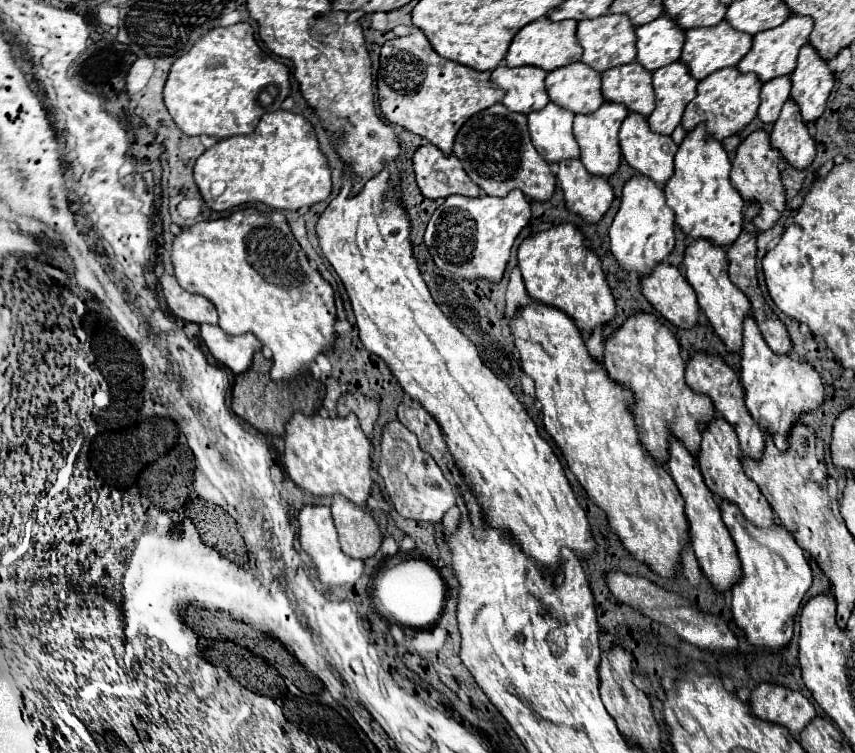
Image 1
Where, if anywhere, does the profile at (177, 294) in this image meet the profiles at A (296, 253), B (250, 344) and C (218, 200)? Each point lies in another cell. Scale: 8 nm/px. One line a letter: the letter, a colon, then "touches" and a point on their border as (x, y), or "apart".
A: touches (199, 296)
B: touches (209, 323)
C: apart

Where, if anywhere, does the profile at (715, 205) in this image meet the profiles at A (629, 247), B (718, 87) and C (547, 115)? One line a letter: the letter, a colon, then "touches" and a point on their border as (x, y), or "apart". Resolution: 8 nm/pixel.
A: touches (668, 206)
B: touches (706, 131)
C: apart

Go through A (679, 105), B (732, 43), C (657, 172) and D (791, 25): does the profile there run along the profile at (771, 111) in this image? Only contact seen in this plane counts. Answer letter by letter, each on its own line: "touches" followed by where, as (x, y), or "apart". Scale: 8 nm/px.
A: apart
B: apart
C: apart
D: touches (775, 77)

